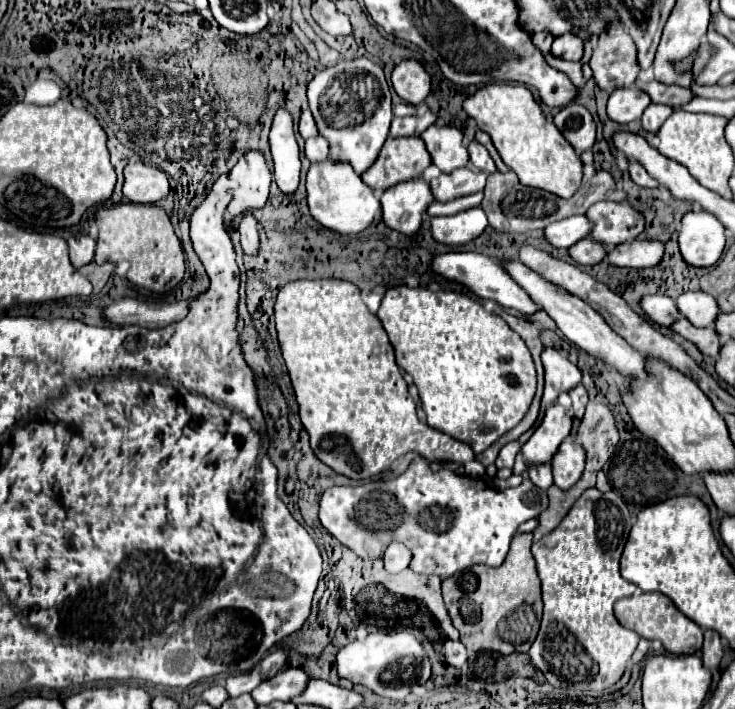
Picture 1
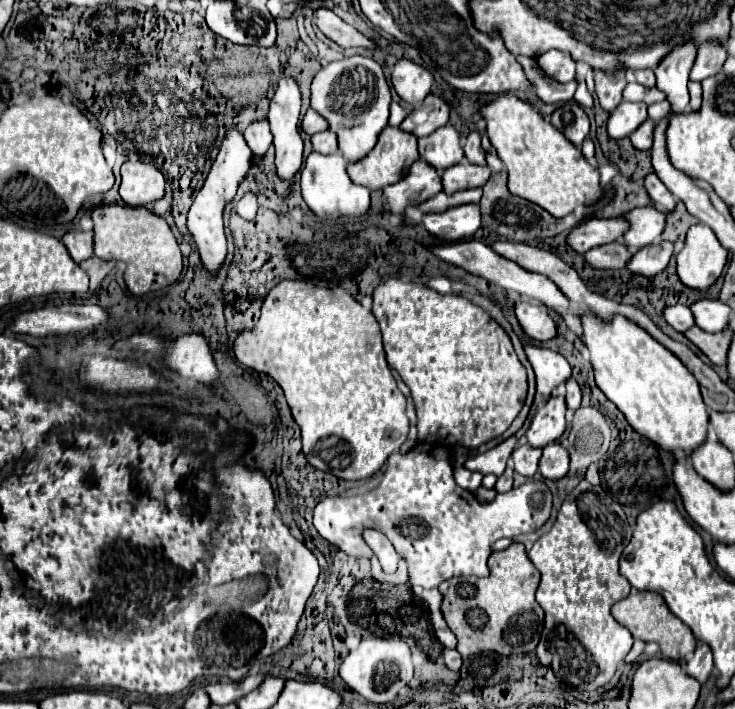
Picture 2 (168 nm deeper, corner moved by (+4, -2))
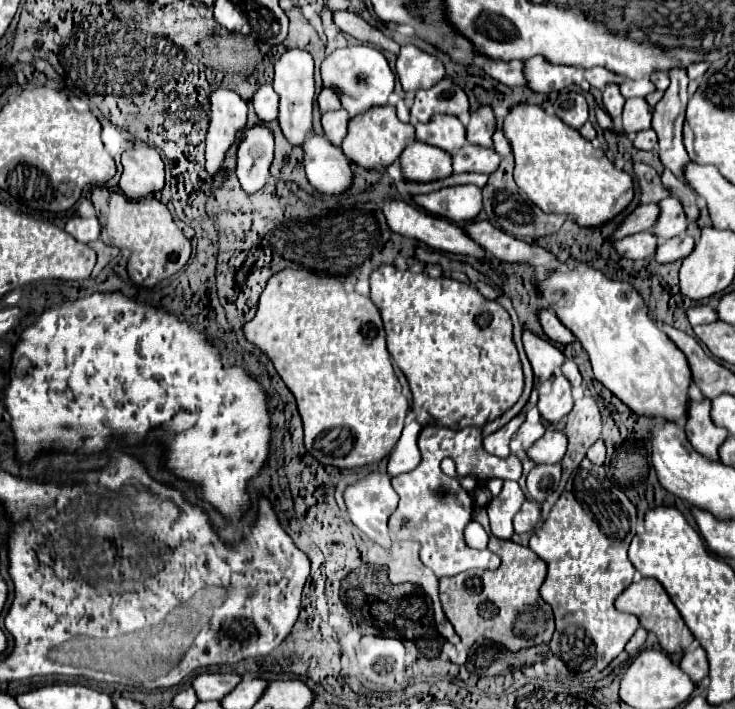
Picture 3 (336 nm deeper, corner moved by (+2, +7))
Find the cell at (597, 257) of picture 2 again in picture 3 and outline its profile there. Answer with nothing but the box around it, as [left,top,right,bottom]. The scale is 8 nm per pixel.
[613,231,657,259]

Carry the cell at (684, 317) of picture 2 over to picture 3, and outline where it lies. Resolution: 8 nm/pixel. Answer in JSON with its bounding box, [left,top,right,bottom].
[687,305,717,327]

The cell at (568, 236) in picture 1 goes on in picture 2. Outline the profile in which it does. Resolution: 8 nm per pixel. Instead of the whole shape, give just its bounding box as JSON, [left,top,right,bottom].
[567,218,629,254]

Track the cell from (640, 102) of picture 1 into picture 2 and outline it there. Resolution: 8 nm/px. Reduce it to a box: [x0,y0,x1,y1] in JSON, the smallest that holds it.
[609,102,647,140]

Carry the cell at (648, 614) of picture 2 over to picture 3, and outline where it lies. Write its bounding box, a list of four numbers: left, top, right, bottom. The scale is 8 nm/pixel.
[615,579,693,655]

